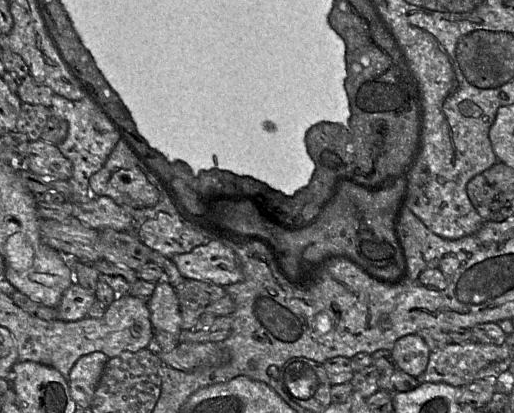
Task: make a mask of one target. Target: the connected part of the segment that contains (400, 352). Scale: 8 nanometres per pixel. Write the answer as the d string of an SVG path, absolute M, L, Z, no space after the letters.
M418 334L398 339L391 349L395 368L413 376L420 376L426 369L431 350Z

